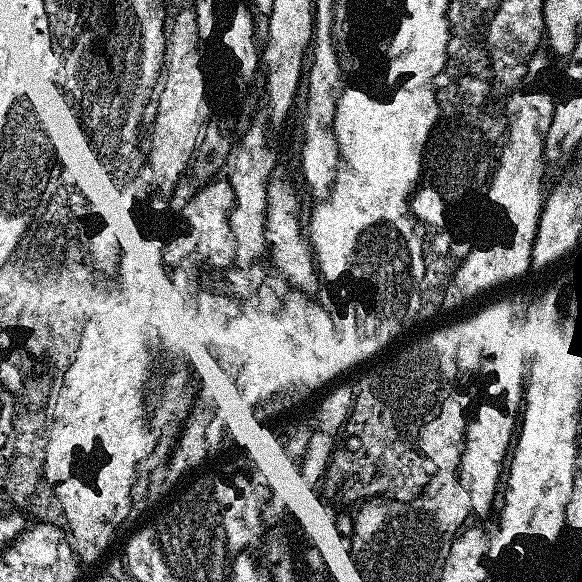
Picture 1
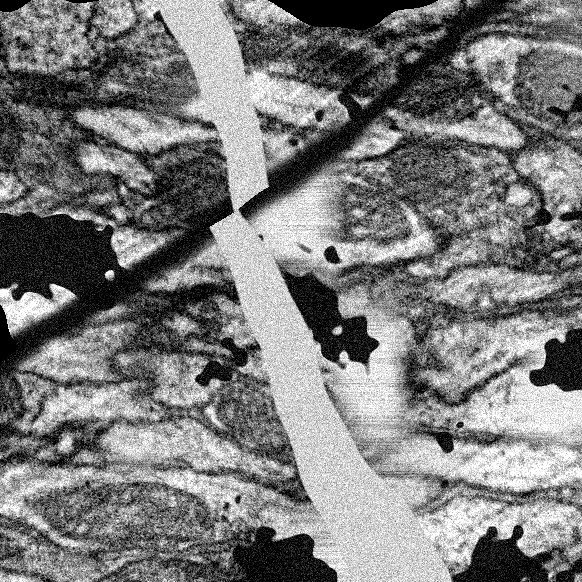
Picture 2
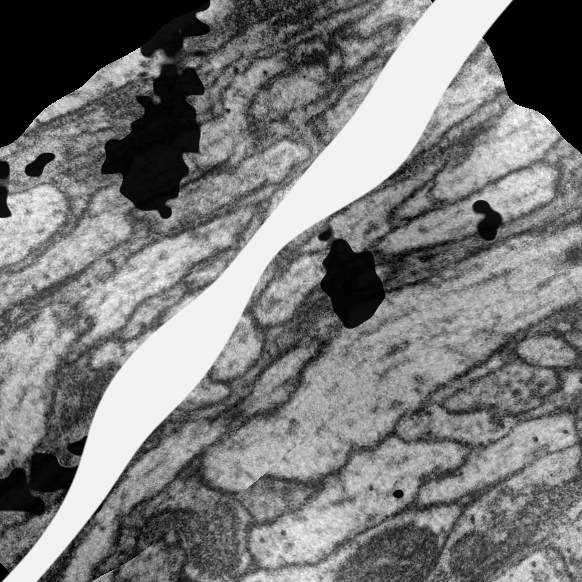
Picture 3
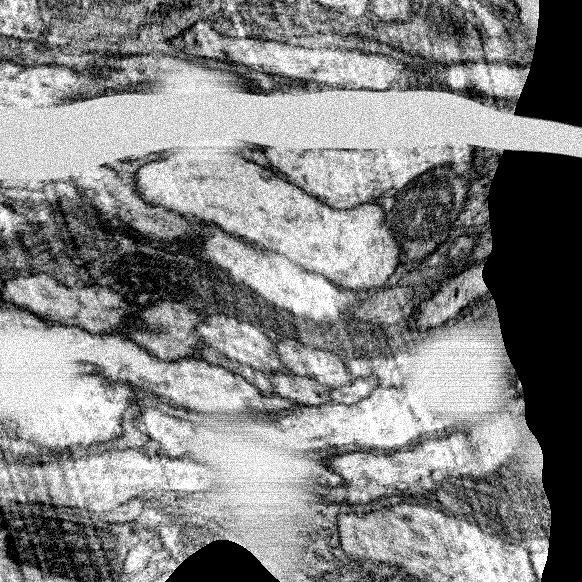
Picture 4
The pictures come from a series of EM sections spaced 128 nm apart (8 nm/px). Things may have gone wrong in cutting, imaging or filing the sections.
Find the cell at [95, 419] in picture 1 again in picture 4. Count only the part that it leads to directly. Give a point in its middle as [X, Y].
[457, 563]

